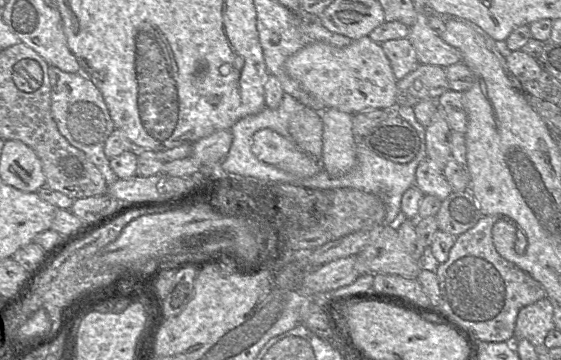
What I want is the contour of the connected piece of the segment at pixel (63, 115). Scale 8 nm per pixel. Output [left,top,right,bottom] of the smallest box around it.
[48,65,118,187]

